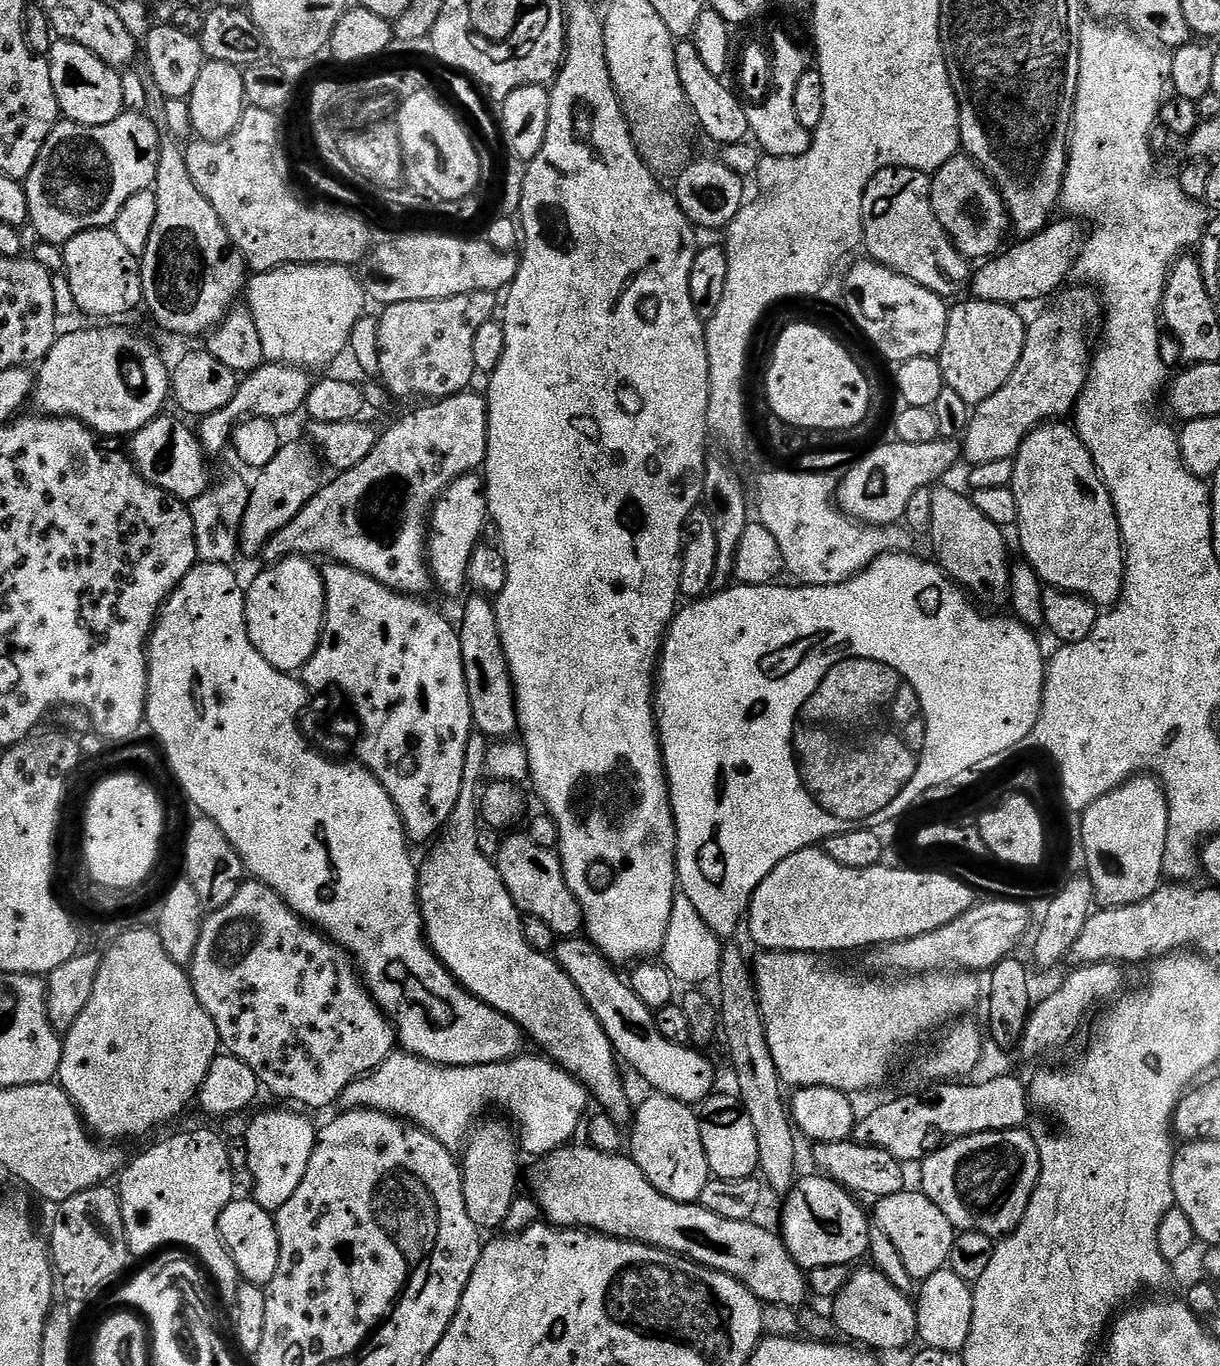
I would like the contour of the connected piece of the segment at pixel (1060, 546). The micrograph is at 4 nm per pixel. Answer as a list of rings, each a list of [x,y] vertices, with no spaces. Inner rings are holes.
[[[1049,422],[1035,428],[1022,442],[1012,465],[1014,474],[1010,487],[1014,502],[1018,502],[1016,524],[1020,528],[1023,559],[1049,589],[1083,597],[1100,610],[1111,609],[1124,589],[1124,543],[1120,540],[1112,495],[1075,427],[1068,425],[1067,428],[1064,422]]]

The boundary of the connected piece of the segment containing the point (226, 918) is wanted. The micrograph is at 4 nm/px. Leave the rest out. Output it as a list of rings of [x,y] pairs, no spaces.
[[[259,882],[241,884],[238,894],[234,894],[234,898],[230,898],[230,902],[222,910],[211,913],[201,923],[198,946],[194,950],[194,958],[190,965],[190,975],[198,1002],[202,1002],[206,1014],[210,1014],[218,1030],[223,1051],[246,1062],[246,1066],[254,1070],[254,1074],[267,1091],[269,1088],[280,1100],[293,1100],[294,1103],[301,1104],[301,1106],[296,1105],[301,1109],[328,1108],[331,1104],[335,1105],[340,1099],[342,1090],[346,1090],[346,1086],[350,1086],[355,1080],[361,1080],[364,1076],[369,1076],[375,1068],[382,1066],[382,1062],[386,1062],[388,1055],[397,1047],[396,1030],[392,1026],[392,1021],[385,1017],[372,1000],[372,995],[364,987],[359,971],[354,967],[352,957],[326,936],[300,920],[295,912],[285,906],[284,900],[265,884]]]

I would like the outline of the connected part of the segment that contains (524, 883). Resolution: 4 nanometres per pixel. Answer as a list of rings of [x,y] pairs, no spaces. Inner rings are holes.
[[[526,834],[505,835],[500,841],[500,849],[494,863],[506,890],[510,890],[516,907],[525,917],[541,920],[560,938],[572,938],[581,931],[580,904],[566,886],[560,857],[553,849],[538,846]]]

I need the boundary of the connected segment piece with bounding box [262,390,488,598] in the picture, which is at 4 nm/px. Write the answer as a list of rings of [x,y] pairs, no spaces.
[[[465,390],[457,396],[445,396],[428,402],[425,408],[408,412],[397,424],[379,433],[379,440],[362,462],[339,473],[310,498],[301,512],[270,542],[262,553],[264,564],[271,566],[286,556],[315,557],[315,552],[328,556],[329,561],[353,568],[356,572],[377,580],[391,592],[408,597],[423,597],[428,584],[433,583],[428,567],[428,534],[430,517],[437,500],[458,478],[483,469],[488,445],[488,402],[483,395]]]

